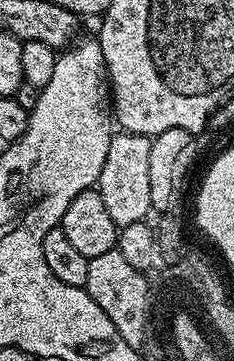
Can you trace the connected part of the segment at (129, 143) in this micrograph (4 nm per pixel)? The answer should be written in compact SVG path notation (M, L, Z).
M118 131L108 143L108 156L104 158L104 171L100 171L96 188L104 199L108 215L112 215L112 223L119 227L146 221L151 216L152 182L148 179L150 142L151 138L144 135Z

